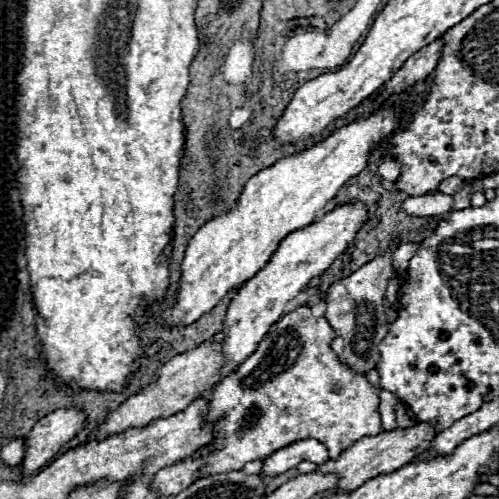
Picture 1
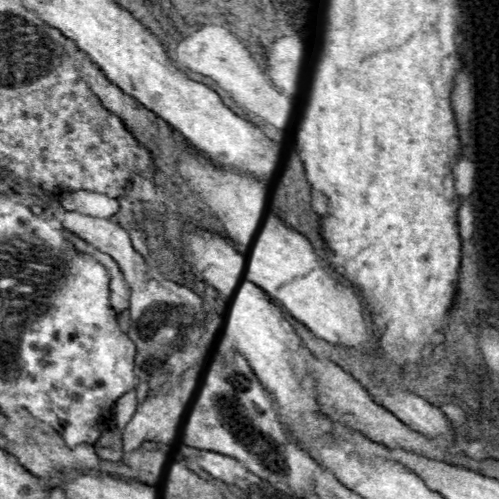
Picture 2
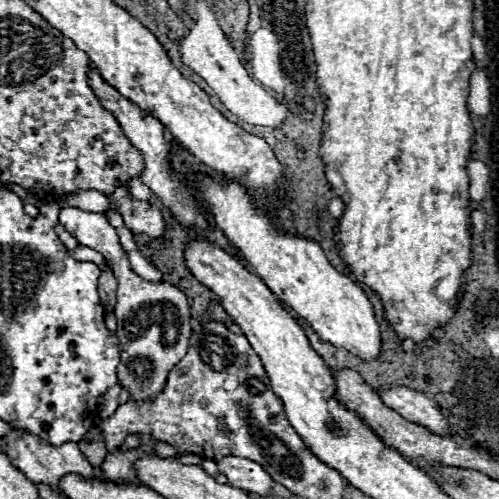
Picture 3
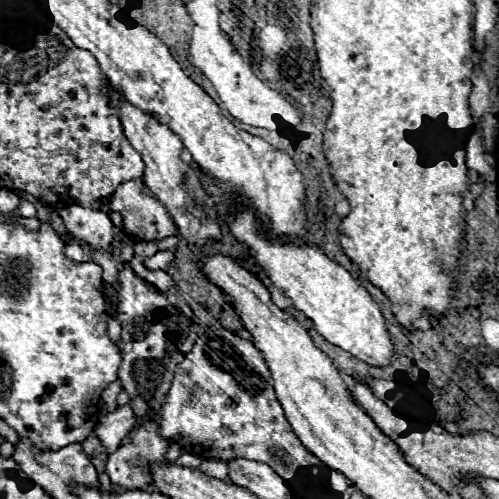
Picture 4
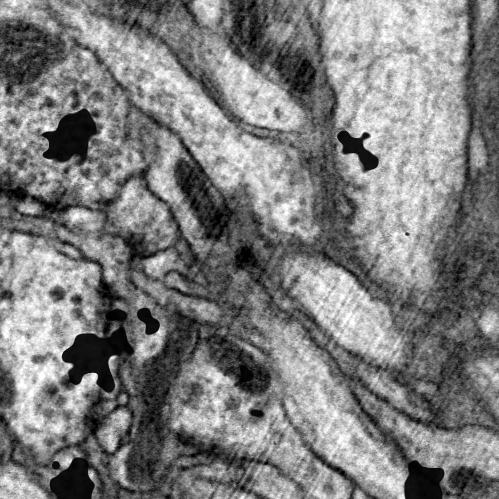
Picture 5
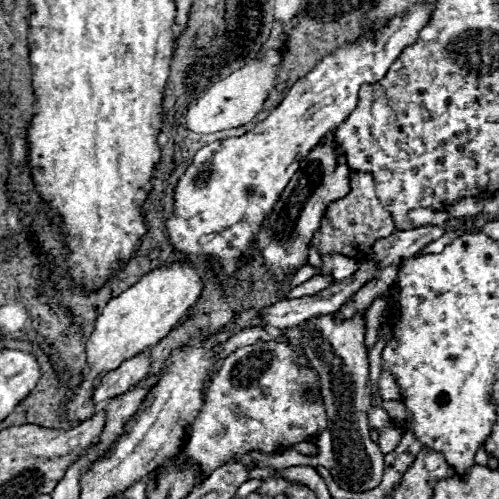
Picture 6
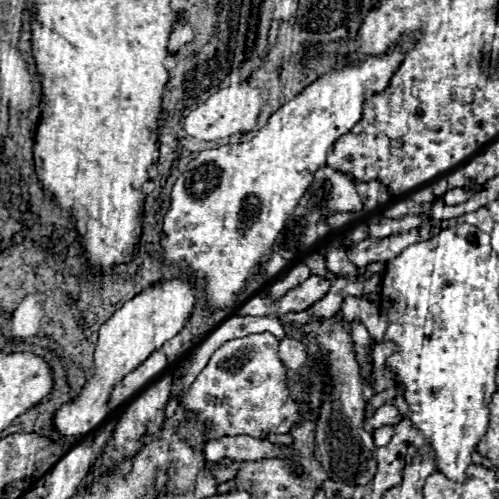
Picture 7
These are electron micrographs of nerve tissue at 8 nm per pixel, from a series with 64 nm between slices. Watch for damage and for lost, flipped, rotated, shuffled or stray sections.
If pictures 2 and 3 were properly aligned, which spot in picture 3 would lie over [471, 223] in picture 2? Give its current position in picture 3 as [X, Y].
[483, 226]

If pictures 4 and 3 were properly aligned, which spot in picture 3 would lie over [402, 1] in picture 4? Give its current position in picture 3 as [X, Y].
[402, 1]

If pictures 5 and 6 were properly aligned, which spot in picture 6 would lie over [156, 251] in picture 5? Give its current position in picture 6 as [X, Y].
[342, 251]

